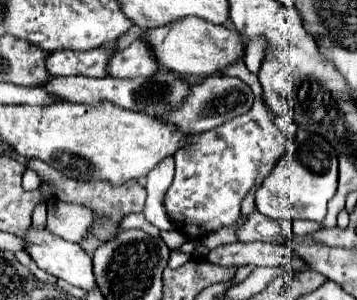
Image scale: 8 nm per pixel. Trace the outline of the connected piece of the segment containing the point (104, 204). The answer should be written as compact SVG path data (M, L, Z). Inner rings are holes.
M28 159L26 165L40 175L42 183L46 183L46 185L50 185L54 189L56 199L60 199L64 203L84 205L84 207L88 207L88 209L92 209L96 213L96 221L88 229L88 235L96 237L100 243L106 243L106 241L116 237L122 217L126 217L130 213L140 213L144 209L146 189L140 187L138 181L128 181L126 185L114 187L108 181L74 181L74 179L68 179L68 177L64 177L62 173L58 173L56 169L52 169L48 163L44 163L40 159Z

